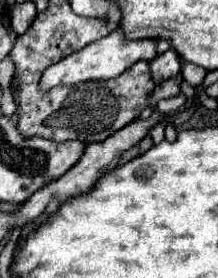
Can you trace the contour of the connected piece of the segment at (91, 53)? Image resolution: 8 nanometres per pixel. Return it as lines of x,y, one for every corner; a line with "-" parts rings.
116,28
102,40
96,40
82,48
80,52
74,52
60,60
58,64
52,64
50,68
44,70
40,88
42,92
54,88
54,86
72,86
78,82
88,82
88,80
108,80
120,76
124,70
128,70
134,62
138,60
152,60
156,56
156,40
126,40
124,34

